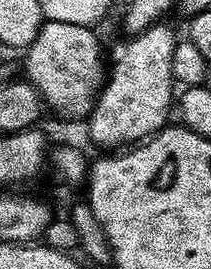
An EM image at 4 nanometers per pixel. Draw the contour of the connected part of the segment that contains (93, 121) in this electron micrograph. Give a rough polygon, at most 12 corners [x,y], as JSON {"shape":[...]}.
{"shape":[[159,20],[116,50],[88,113],[96,146],[169,125],[178,35]]}

